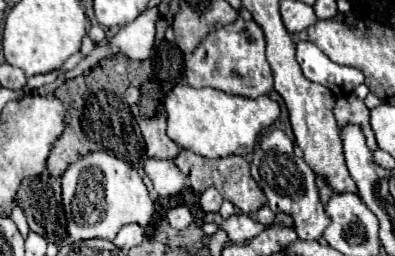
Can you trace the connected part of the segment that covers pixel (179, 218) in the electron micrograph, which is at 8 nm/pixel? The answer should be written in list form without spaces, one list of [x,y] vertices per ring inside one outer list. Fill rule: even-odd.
[[[178,206],[178,208],[172,208],[168,212],[168,220],[170,220],[172,228],[182,230],[182,228],[186,228],[192,222],[192,214],[190,214],[190,210],[186,206]]]

